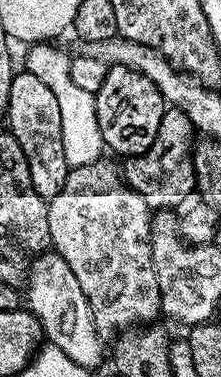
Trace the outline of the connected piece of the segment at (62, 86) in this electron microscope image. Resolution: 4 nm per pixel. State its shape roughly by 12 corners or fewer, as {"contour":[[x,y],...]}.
{"contour":[[53,43],[28,50],[31,75],[59,102],[71,167],[102,160],[96,96]]}

